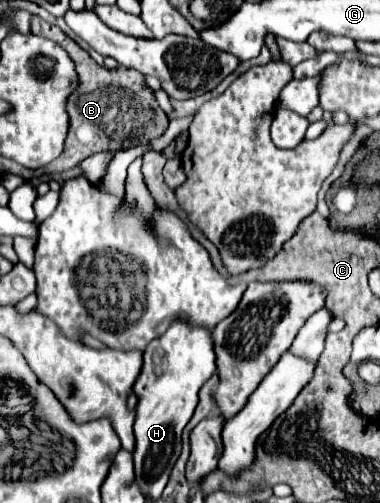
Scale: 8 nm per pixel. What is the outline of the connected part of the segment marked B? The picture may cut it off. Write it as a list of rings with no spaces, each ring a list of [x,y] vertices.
[[[38,16],[30,20],[30,32],[50,38],[60,44],[72,58],[78,74],[78,86],[68,96],[66,110],[70,116],[70,128],[64,142],[64,152],[50,164],[50,172],[64,172],[74,168],[84,158],[102,150],[128,150],[138,144],[148,144],[150,140],[164,134],[168,126],[166,114],[158,108],[152,90],[144,86],[144,76],[134,70],[116,68],[106,70],[96,64],[90,54],[80,48],[72,38],[68,38],[58,26],[44,22]]]

